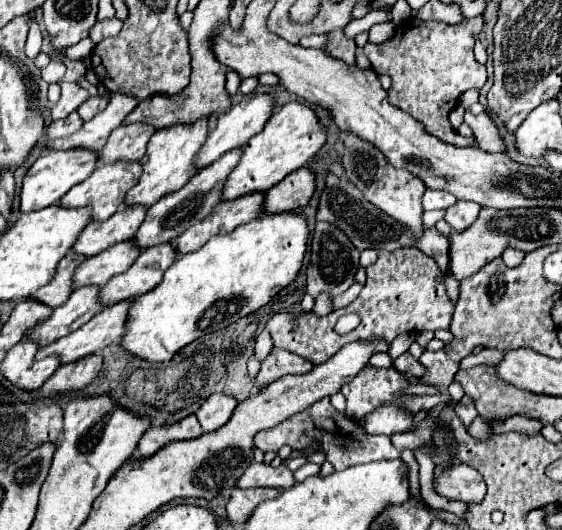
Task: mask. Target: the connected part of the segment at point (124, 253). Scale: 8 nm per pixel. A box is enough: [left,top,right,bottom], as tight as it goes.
[73,239,139,289]

